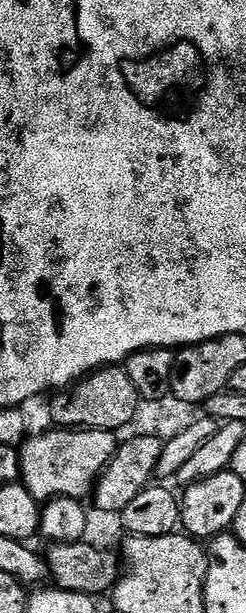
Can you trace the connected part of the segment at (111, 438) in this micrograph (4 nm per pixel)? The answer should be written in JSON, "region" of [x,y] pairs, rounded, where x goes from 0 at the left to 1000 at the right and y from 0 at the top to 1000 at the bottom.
{"region":[[[207,700],[183,710],[102,715],[81,739],[81,780],[98,796],[175,824],[211,814],[285,811],[354,816],[386,803],[407,773],[472,742],[480,710],[467,703],[354,700]]]}

